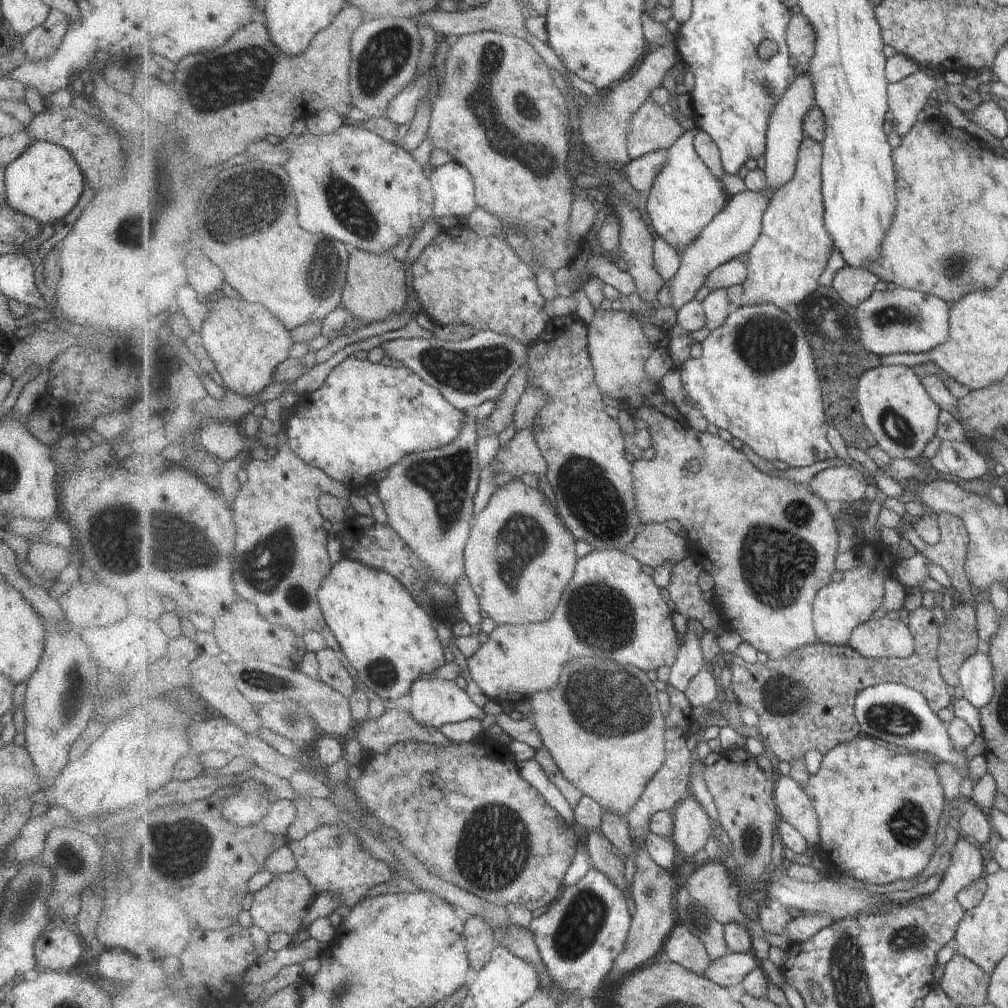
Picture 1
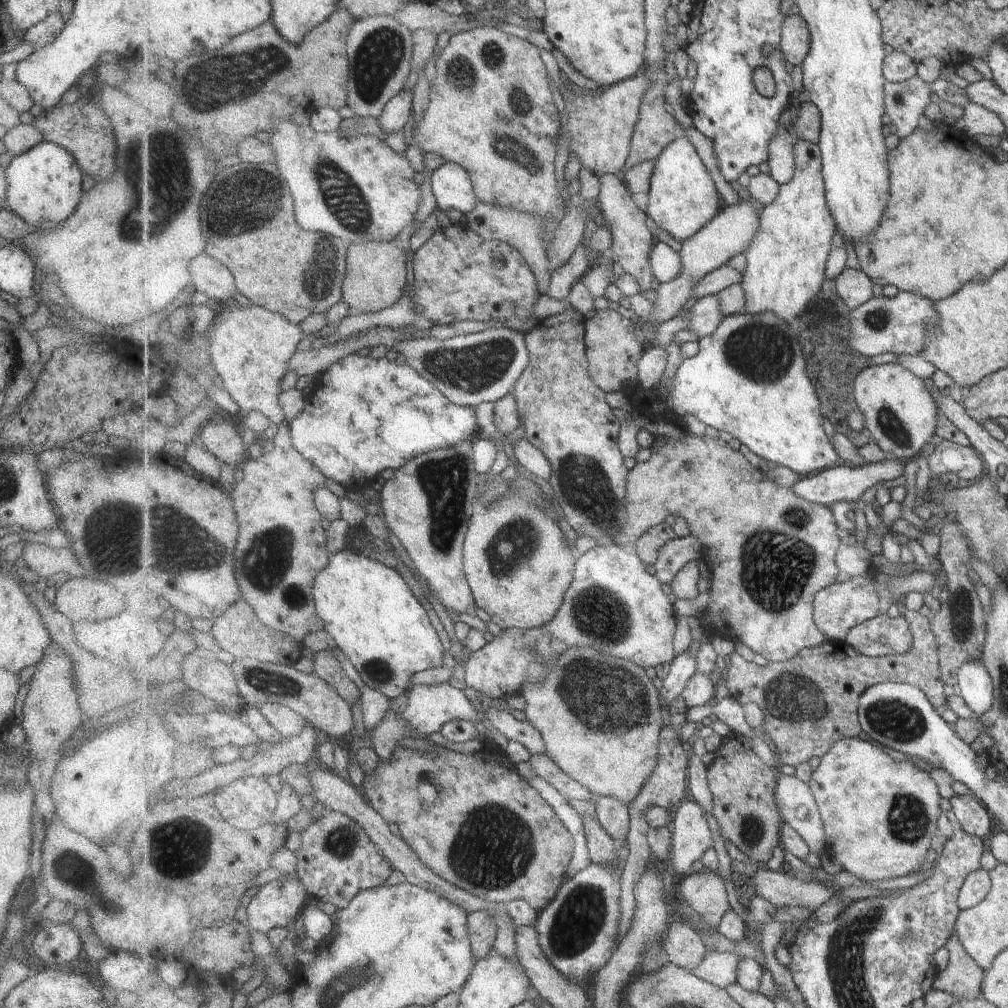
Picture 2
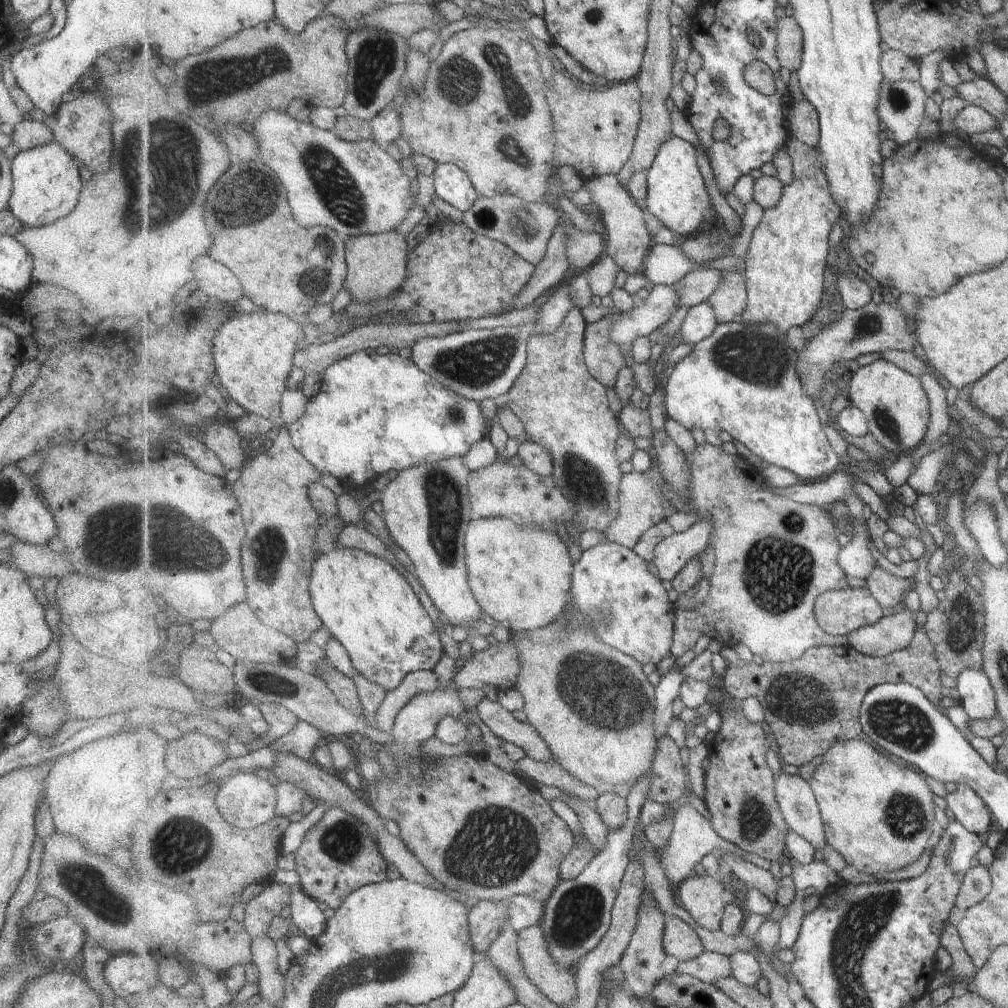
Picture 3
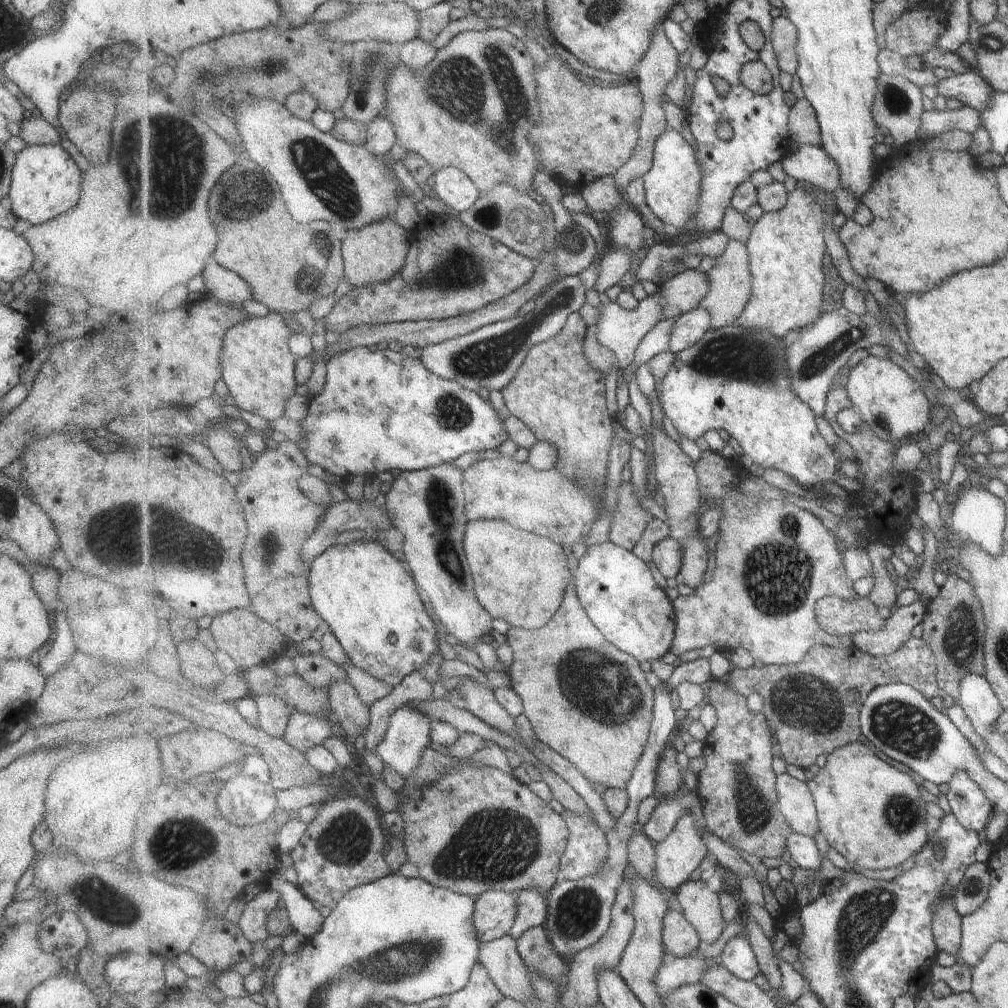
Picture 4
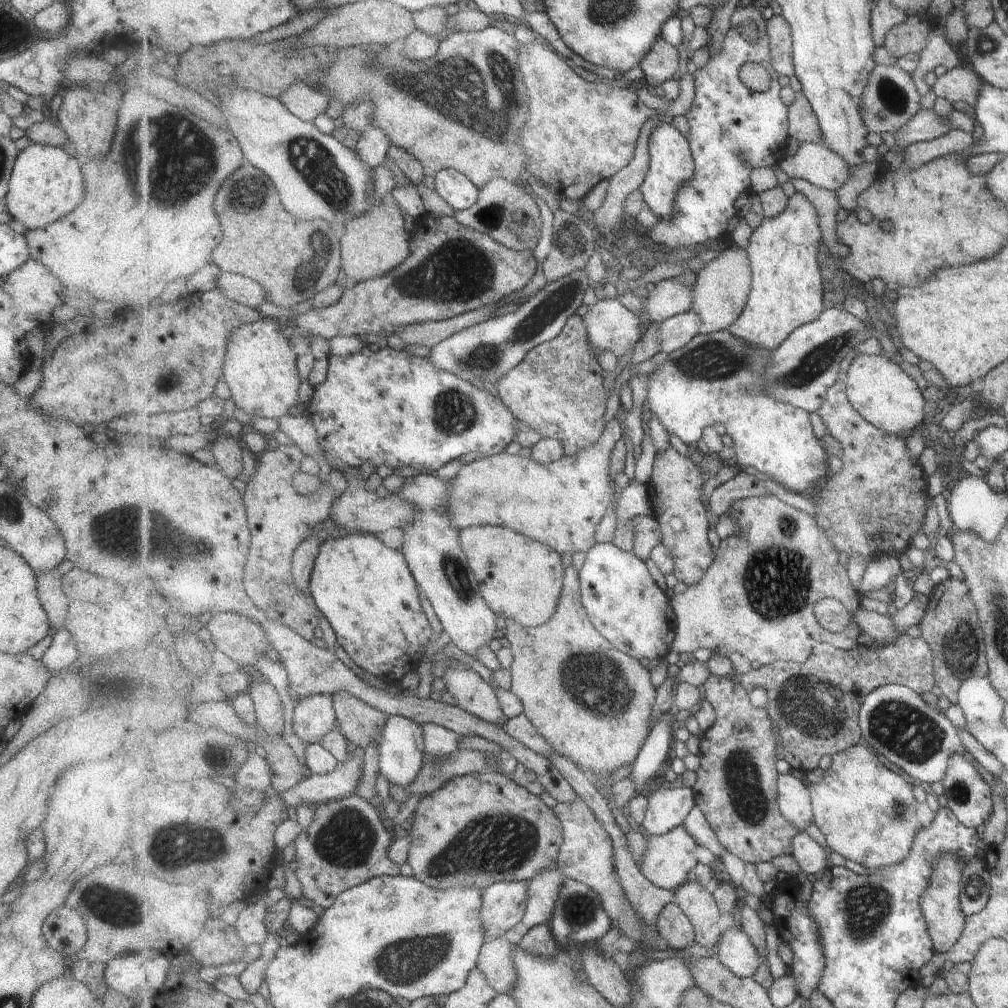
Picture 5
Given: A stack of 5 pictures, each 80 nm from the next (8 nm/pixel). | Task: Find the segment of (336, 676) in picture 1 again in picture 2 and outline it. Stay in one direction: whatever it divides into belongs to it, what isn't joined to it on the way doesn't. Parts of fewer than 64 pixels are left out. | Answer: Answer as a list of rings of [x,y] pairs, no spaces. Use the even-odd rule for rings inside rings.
[[[319,651],[314,655],[314,673],[325,679],[337,692],[353,706],[359,703],[361,692],[355,682],[341,668],[337,655],[329,651]]]

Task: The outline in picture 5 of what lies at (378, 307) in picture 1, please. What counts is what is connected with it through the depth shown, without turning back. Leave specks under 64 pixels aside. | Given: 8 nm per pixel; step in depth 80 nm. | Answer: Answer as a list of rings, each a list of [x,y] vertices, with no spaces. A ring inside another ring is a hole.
[[[382,205],[366,215],[345,222],[339,234],[341,246],[341,268],[351,283],[362,283],[369,279],[389,274],[410,257],[411,233],[405,230],[405,222],[400,210],[389,211]]]

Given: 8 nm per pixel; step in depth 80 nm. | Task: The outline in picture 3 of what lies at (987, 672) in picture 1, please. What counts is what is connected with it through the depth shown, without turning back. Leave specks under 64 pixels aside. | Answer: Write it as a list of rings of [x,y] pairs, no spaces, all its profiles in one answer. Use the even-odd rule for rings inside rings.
[[[964,668],[956,678],[959,706],[974,721],[997,716],[995,697],[989,680],[981,669]]]

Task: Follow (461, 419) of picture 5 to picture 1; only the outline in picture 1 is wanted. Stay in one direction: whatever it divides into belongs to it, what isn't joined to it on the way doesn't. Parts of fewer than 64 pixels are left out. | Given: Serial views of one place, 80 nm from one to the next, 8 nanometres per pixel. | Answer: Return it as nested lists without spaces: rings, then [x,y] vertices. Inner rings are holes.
[[[353,356],[347,357],[333,368],[324,380],[321,387],[316,391],[308,392],[301,402],[296,406],[297,413],[293,414],[288,421],[288,439],[293,449],[293,452],[311,466],[320,468],[324,473],[327,473],[331,478],[342,482],[351,492],[355,492],[360,484],[365,484],[365,480],[369,476],[373,476],[379,470],[389,470],[393,465],[398,464],[399,460],[407,456],[409,453],[418,453],[436,449],[450,442],[453,442],[461,433],[463,425],[466,422],[465,411],[455,408],[444,396],[439,392],[439,389],[429,386],[415,371],[405,368],[405,366],[393,368],[393,366],[383,366],[383,364],[355,360]]]

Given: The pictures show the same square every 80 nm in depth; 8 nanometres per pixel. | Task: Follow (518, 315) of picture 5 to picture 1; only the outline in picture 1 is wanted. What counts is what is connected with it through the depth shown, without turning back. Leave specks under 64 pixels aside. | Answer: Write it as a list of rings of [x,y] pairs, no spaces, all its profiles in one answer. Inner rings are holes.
[[[479,331],[471,338],[463,341],[443,341],[437,338],[425,339],[394,339],[381,344],[384,356],[402,362],[405,368],[415,371],[427,385],[439,389],[439,392],[459,410],[477,408],[487,400],[496,400],[504,394],[511,377],[519,372],[523,365],[527,365],[528,347],[510,335],[495,331]]]

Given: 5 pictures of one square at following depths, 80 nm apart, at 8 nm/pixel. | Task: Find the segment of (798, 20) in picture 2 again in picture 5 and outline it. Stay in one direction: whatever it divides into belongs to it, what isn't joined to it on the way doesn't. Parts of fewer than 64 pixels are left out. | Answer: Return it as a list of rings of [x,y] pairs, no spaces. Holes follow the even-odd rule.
[[[781,14],[768,20],[768,33],[775,68],[780,75],[796,76],[796,64],[794,63],[794,38],[792,26]]]

